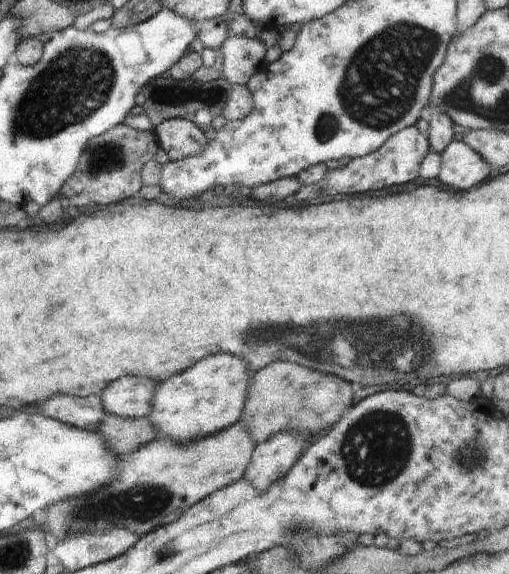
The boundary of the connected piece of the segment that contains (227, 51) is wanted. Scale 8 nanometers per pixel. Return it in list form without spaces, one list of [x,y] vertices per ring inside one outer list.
[[[228,37],[221,44],[221,76],[232,85],[244,86],[265,63],[266,50],[259,38]]]

